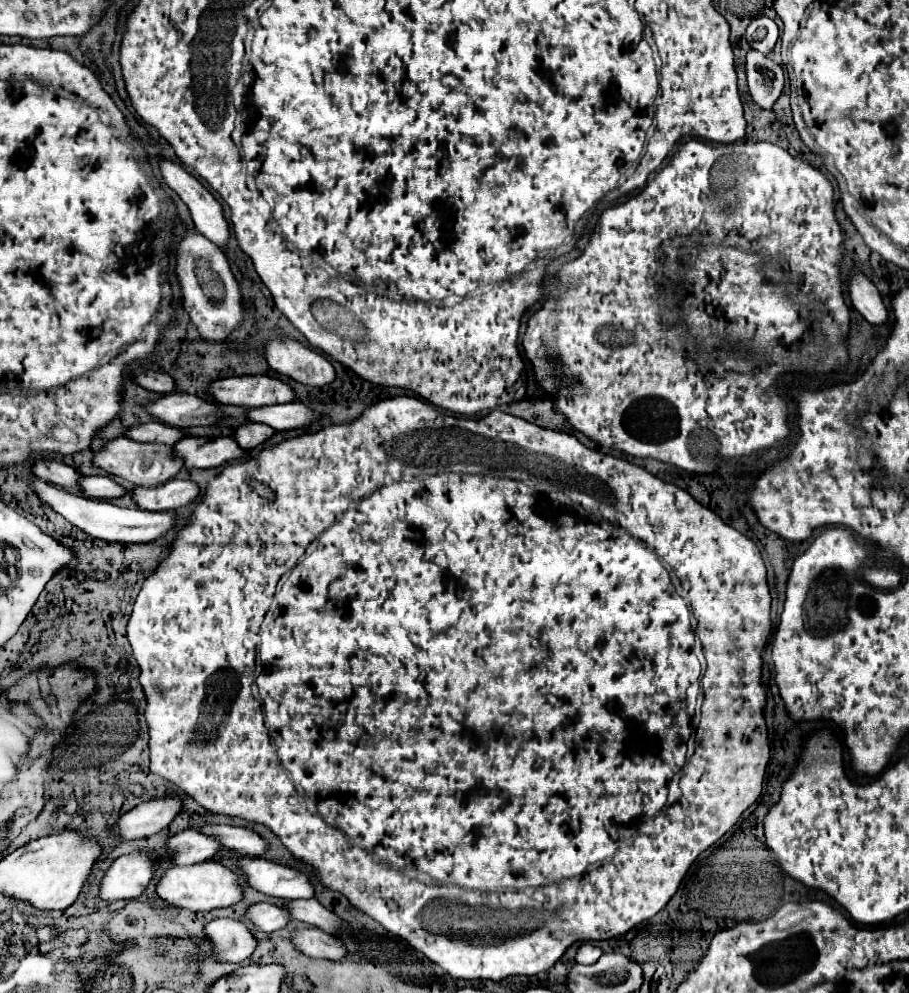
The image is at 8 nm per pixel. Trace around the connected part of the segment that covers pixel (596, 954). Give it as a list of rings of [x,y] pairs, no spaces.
[[[583,943],[583,945],[579,947],[577,955],[575,955],[575,961],[581,963],[581,965],[593,965],[601,955],[603,955],[601,949],[597,949],[597,947],[589,945],[589,943]]]

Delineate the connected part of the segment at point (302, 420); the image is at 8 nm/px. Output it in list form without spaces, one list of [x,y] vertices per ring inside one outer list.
[[[283,403],[283,405],[271,405],[271,407],[253,407],[245,411],[247,421],[265,423],[275,431],[285,429],[297,429],[317,419],[317,415],[305,407],[303,403]]]

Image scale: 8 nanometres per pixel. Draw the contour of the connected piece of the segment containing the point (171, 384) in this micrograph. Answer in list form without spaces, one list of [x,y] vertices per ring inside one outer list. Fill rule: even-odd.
[[[145,371],[145,375],[135,375],[135,381],[137,385],[141,385],[143,389],[149,389],[149,391],[155,391],[155,393],[171,393],[175,391],[175,381],[171,375],[167,373],[161,373],[161,371]]]

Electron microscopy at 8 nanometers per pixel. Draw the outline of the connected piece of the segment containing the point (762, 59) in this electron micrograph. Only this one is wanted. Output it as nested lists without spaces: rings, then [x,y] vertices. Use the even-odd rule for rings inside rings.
[[[749,51],[745,61],[747,71],[747,85],[755,99],[755,103],[763,109],[771,109],[777,97],[783,91],[783,67],[769,59],[767,55],[761,55],[759,51]]]

